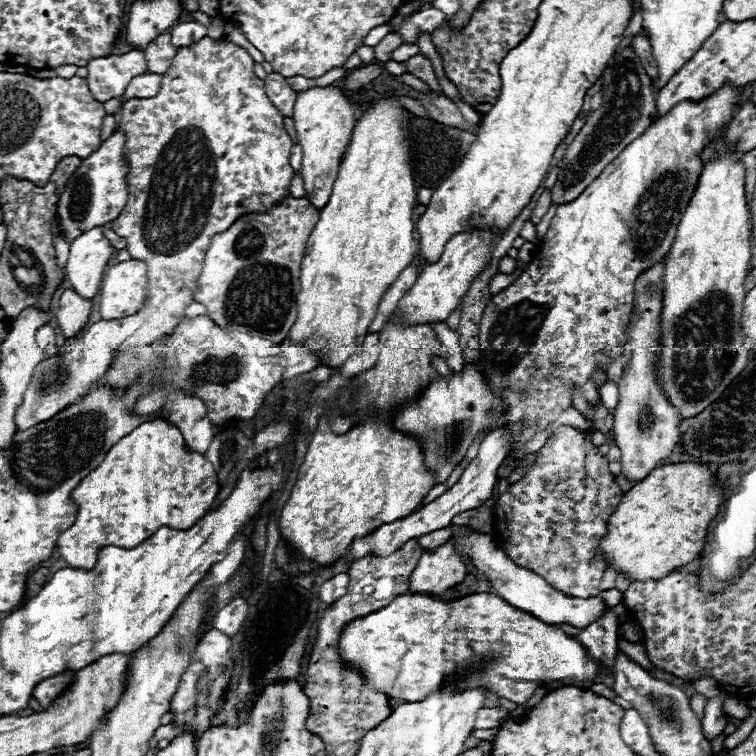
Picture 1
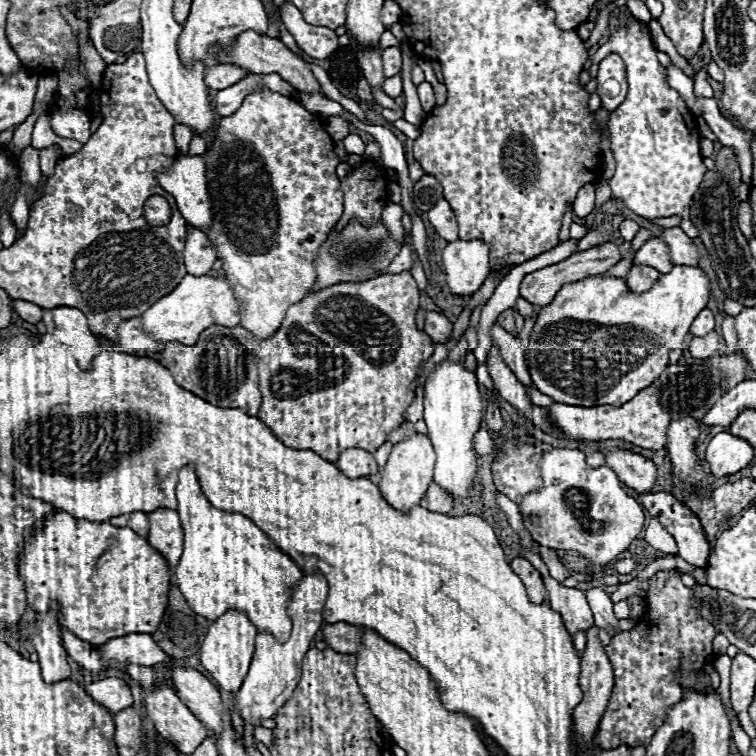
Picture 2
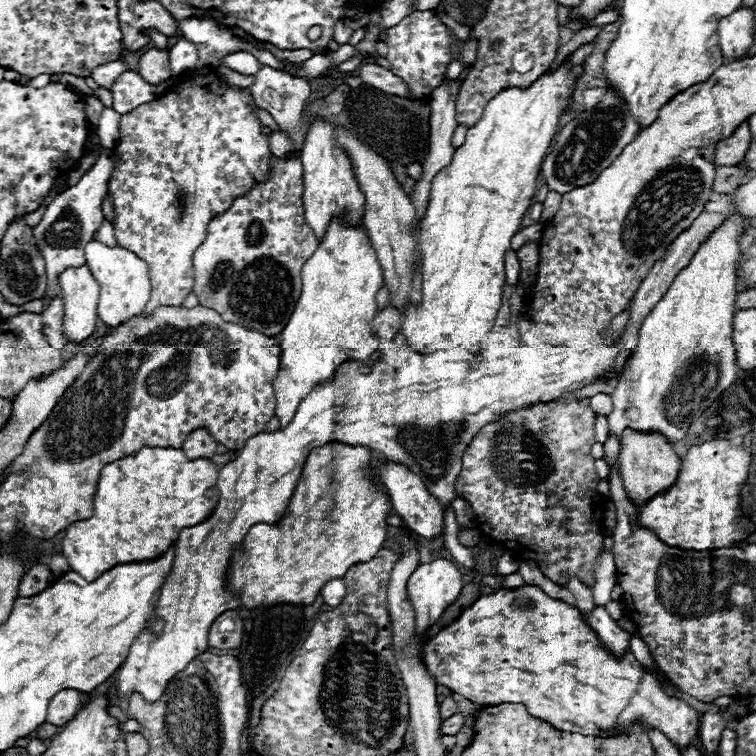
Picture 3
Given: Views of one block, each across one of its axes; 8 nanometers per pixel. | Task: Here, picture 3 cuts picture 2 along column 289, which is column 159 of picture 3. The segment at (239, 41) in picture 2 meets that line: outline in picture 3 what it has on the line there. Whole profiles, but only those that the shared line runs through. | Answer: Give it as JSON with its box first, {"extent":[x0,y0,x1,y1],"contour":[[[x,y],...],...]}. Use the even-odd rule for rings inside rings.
{"extent":[138,48,172,84],"contour":[[[150,48],[148,52],[144,52],[138,64],[138,74],[142,74],[142,78],[150,84],[160,84],[168,80],[172,76],[168,66],[168,50]]]}

